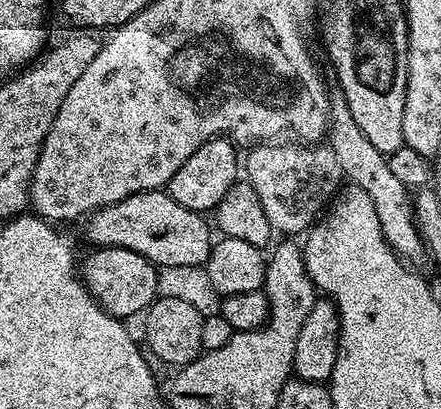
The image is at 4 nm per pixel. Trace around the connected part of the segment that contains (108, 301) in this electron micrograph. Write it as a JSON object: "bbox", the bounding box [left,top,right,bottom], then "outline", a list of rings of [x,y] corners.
{"bbox":[81,247,159,319],"outline":[[[99,247],[81,261],[81,280],[93,299],[109,315],[120,319],[138,318],[155,302],[158,293],[159,270],[145,255],[128,249]]]}

